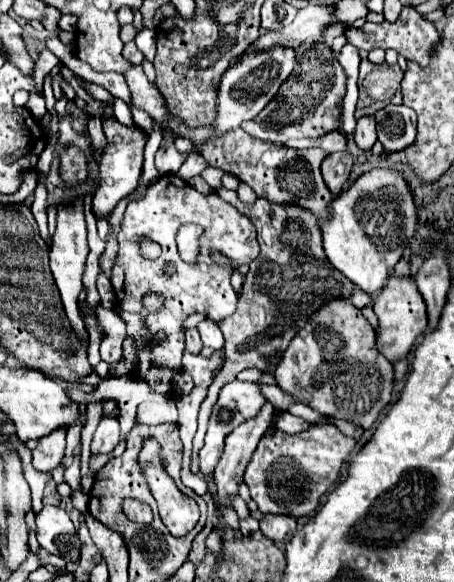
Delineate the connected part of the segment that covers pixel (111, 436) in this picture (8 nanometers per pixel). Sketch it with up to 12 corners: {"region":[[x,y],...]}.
{"region":[[102,416],[94,454],[110,454],[120,442],[118,420]]}

